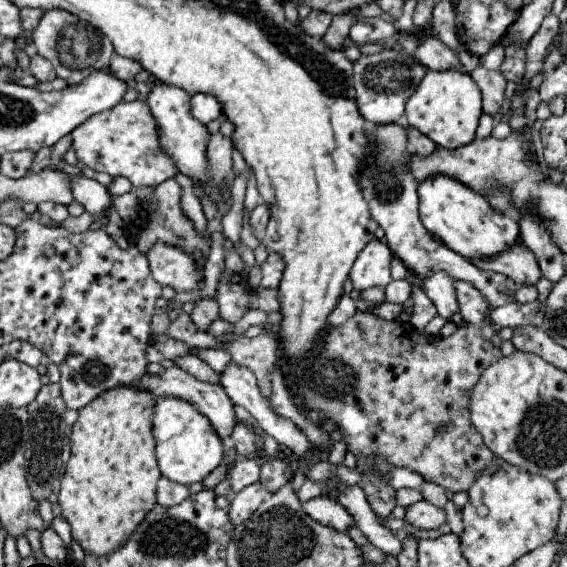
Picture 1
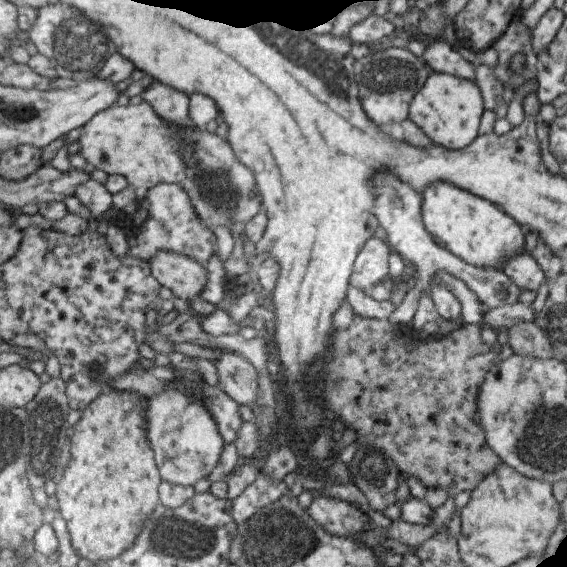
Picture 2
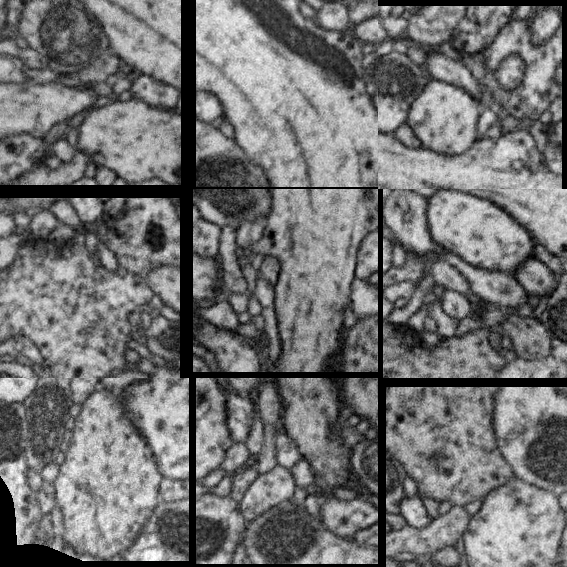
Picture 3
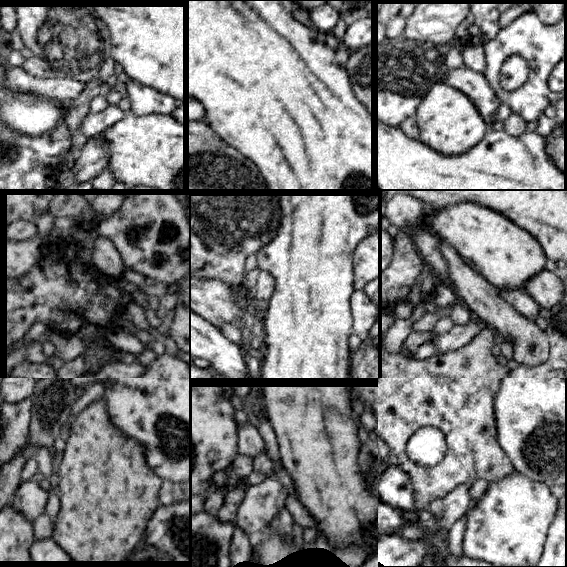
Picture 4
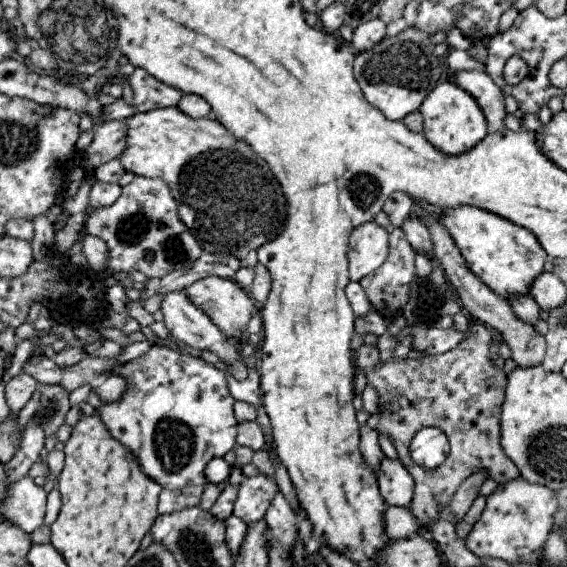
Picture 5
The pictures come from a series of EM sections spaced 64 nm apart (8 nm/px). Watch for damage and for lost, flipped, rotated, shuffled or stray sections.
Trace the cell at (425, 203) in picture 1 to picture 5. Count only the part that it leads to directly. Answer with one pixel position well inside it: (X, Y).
(508, 258)

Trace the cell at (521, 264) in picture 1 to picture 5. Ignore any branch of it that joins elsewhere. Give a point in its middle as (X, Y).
(549, 291)

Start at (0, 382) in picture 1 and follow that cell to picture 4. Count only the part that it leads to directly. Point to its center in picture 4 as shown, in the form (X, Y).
(17, 385)

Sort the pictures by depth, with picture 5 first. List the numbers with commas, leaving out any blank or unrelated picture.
5, 4, 3, 2, 1

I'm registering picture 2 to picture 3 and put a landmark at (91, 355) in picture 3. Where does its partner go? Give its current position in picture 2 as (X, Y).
(100, 347)

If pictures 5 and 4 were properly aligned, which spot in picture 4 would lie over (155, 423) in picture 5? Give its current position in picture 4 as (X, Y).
(155, 417)

